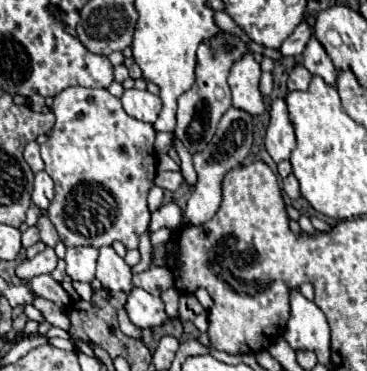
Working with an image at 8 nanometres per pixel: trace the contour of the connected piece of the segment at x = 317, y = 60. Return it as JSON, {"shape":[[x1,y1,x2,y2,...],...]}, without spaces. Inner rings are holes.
{"shape":[[310,35,306,49,302,53,302,65,312,73,312,75,320,75,328,85,336,83,336,67,332,65,328,53,324,51,324,47,318,43,318,39,314,35]]}

